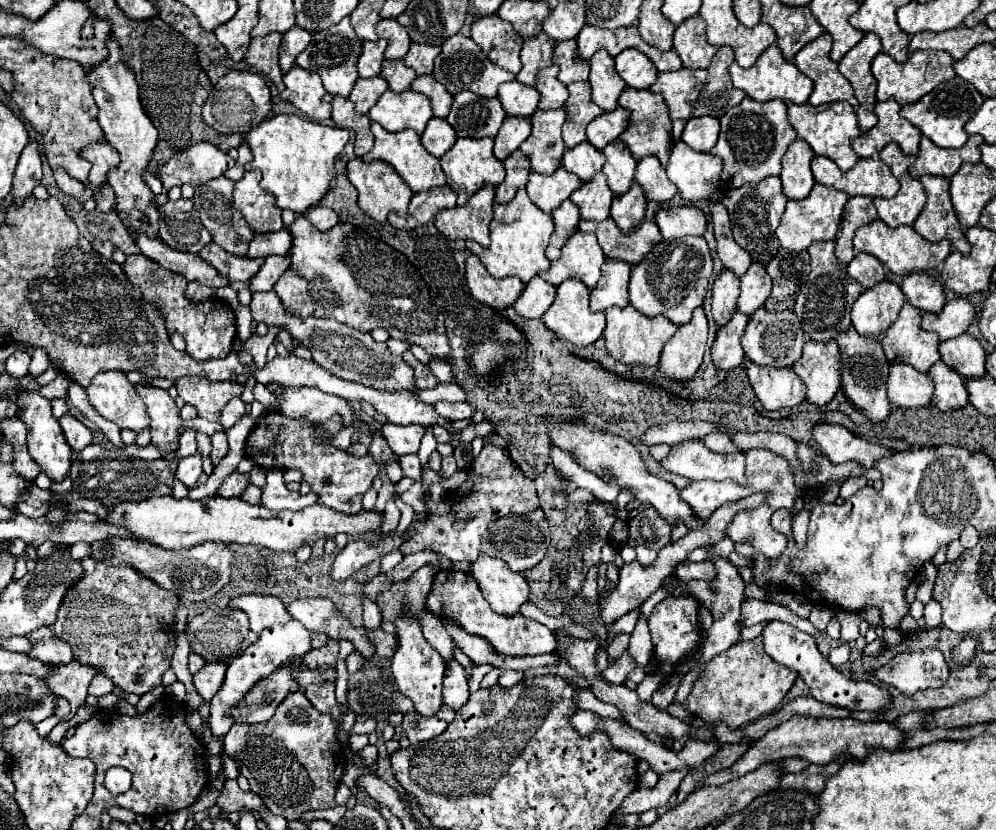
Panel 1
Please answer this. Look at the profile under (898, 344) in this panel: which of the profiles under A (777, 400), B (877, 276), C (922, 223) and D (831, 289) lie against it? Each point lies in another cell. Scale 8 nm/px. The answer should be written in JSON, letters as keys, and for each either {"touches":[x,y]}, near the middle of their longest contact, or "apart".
{"A":"apart","B":"apart","C":"apart","D":"apart"}

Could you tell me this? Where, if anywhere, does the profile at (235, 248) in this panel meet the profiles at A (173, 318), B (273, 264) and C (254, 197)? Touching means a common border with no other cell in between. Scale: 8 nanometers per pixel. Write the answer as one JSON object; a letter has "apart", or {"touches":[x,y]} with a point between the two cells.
{"A":"apart","B":"apart","C":{"touches":[240,211]}}

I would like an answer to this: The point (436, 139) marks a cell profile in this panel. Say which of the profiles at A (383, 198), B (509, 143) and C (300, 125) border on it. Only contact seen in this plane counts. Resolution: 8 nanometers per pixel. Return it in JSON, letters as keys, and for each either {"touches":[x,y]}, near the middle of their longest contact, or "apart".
{"A":"apart","B":"apart","C":"apart"}

